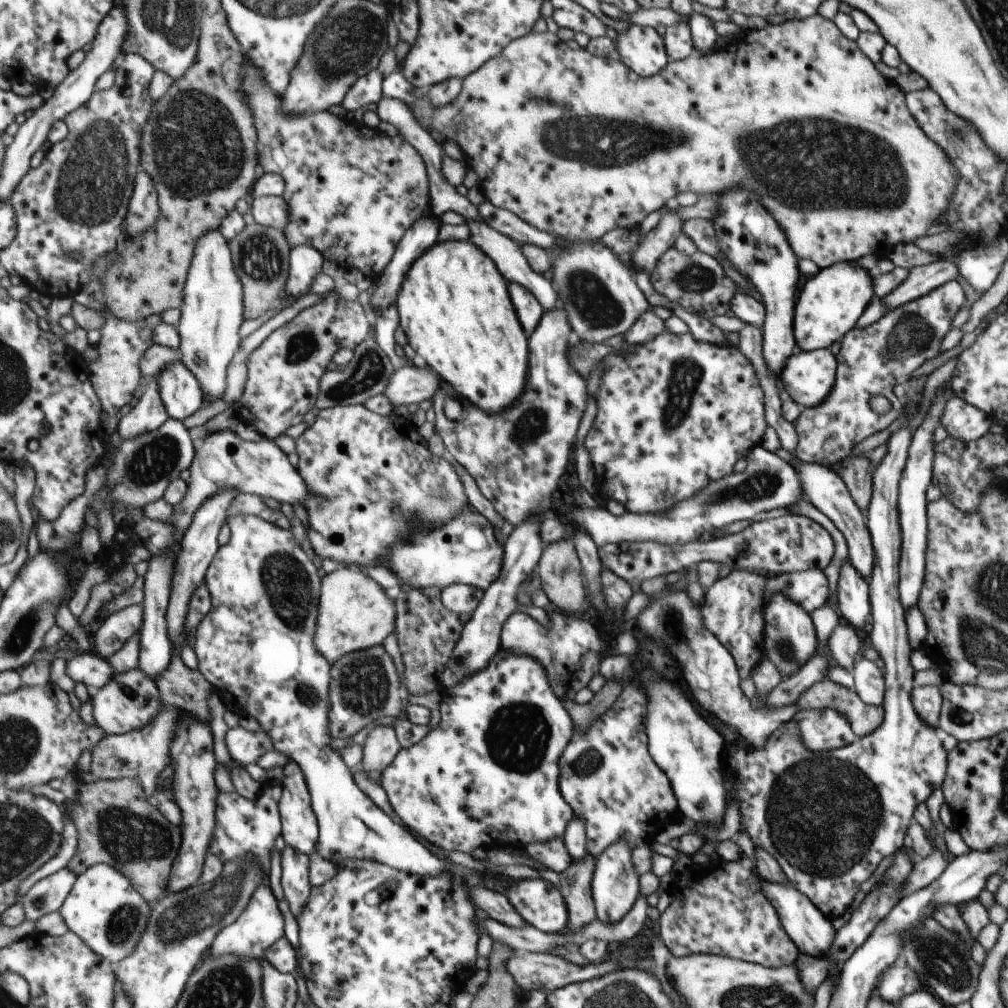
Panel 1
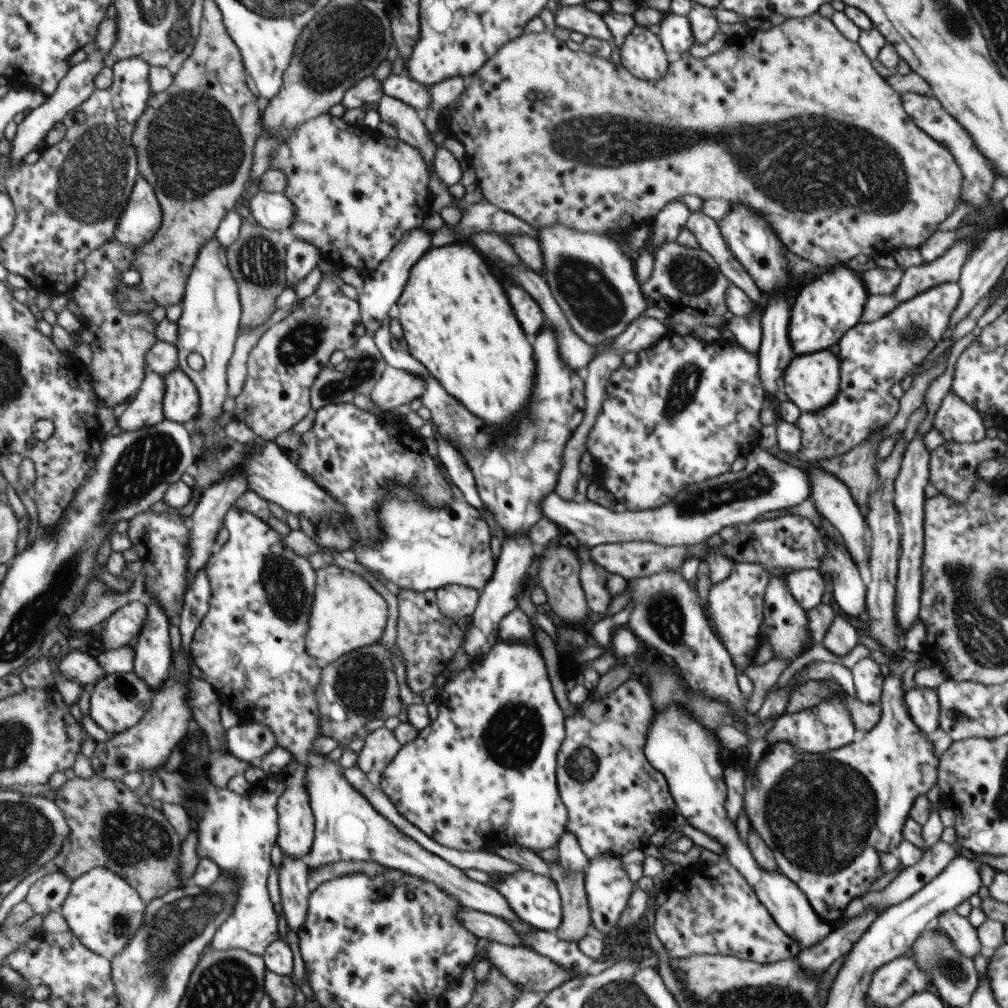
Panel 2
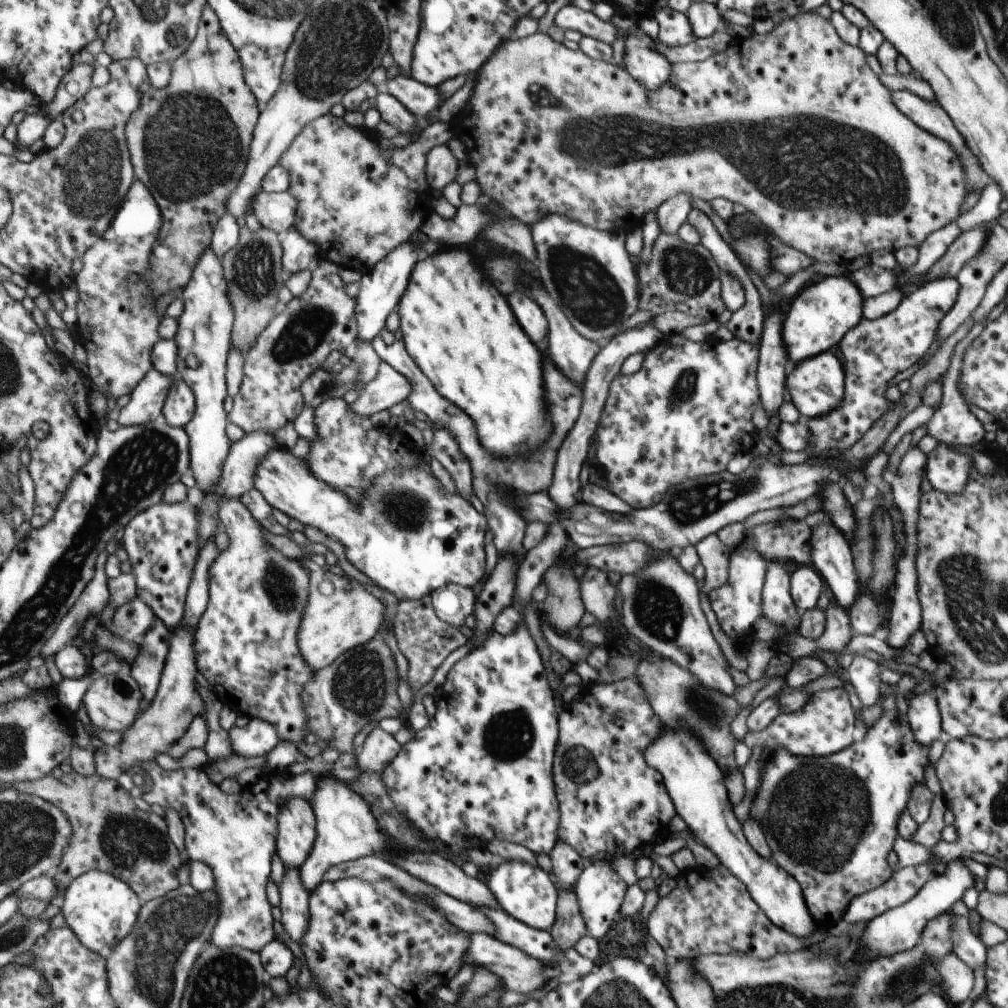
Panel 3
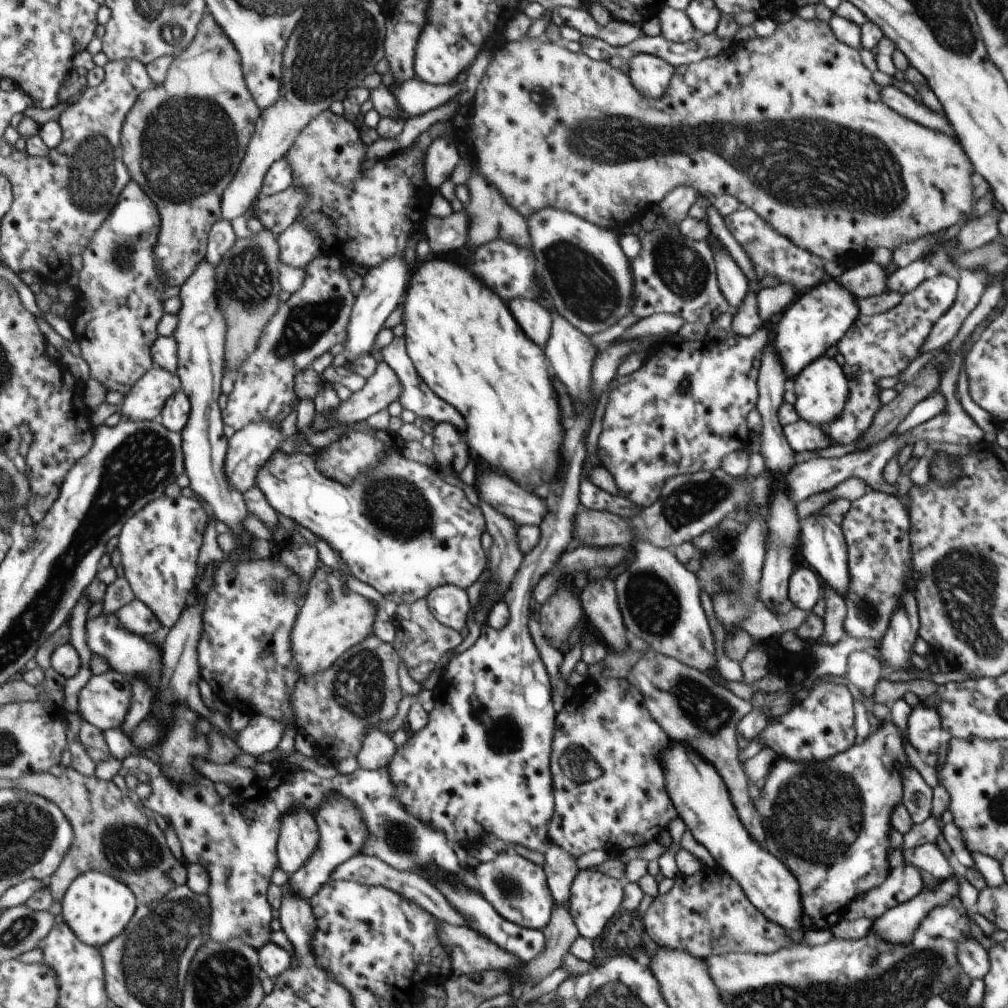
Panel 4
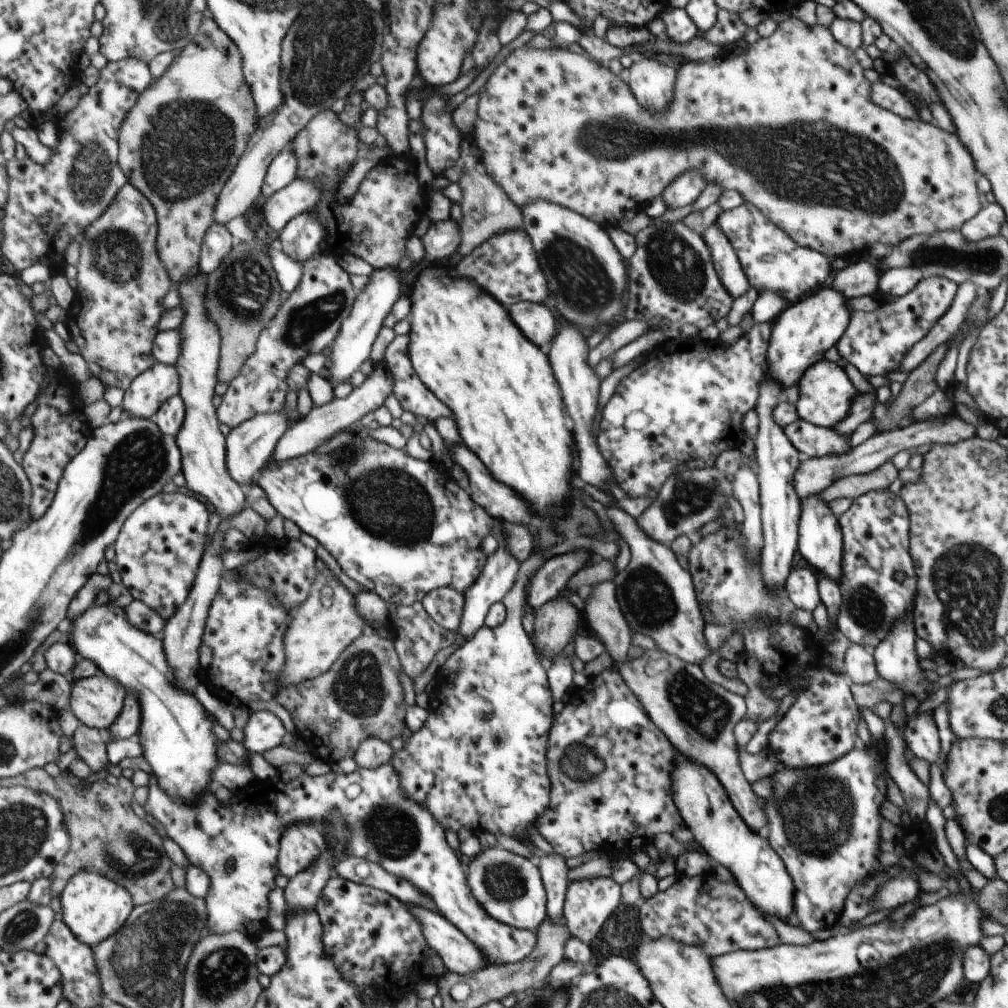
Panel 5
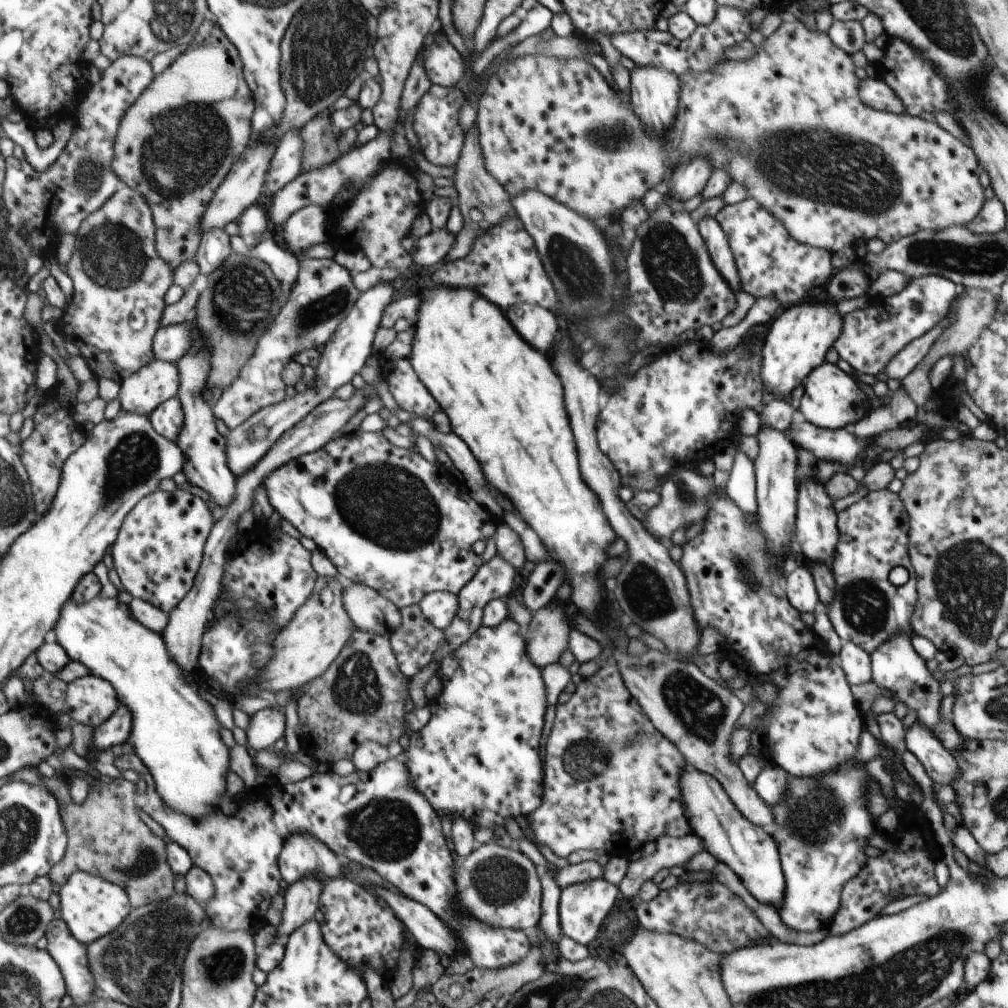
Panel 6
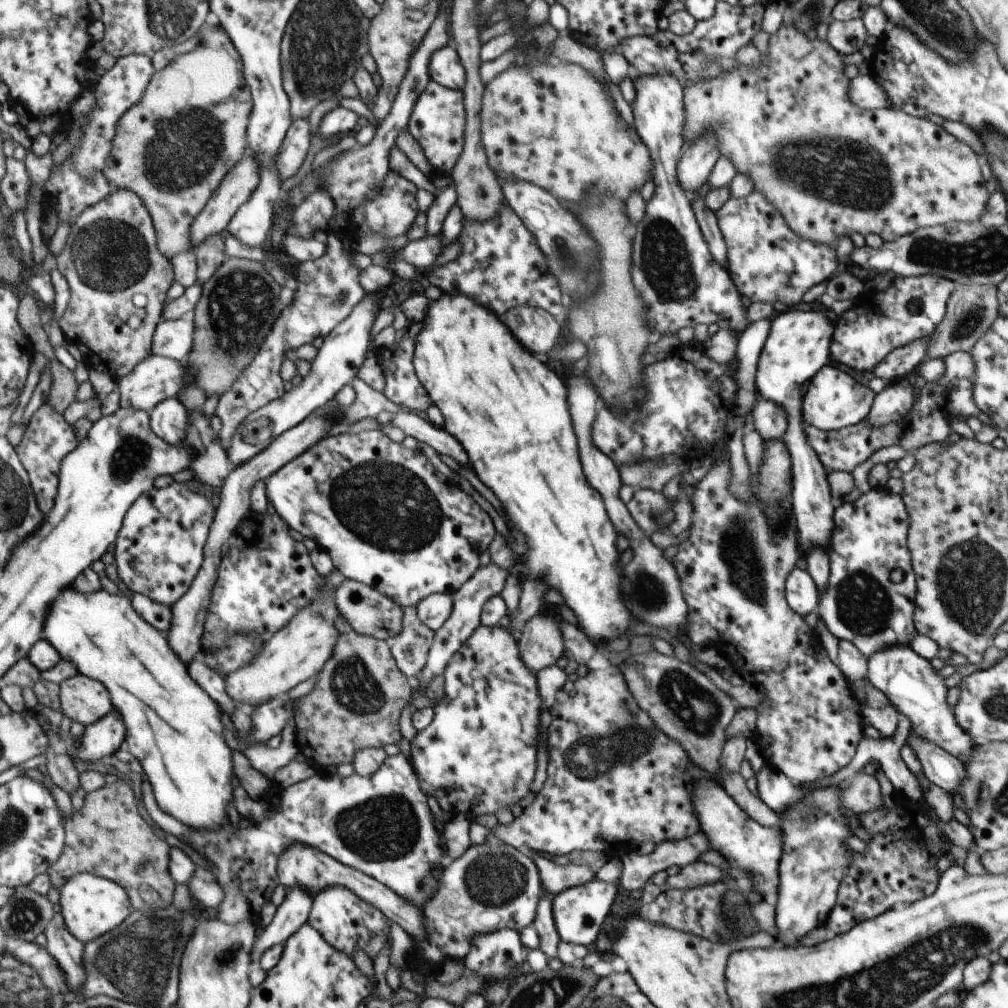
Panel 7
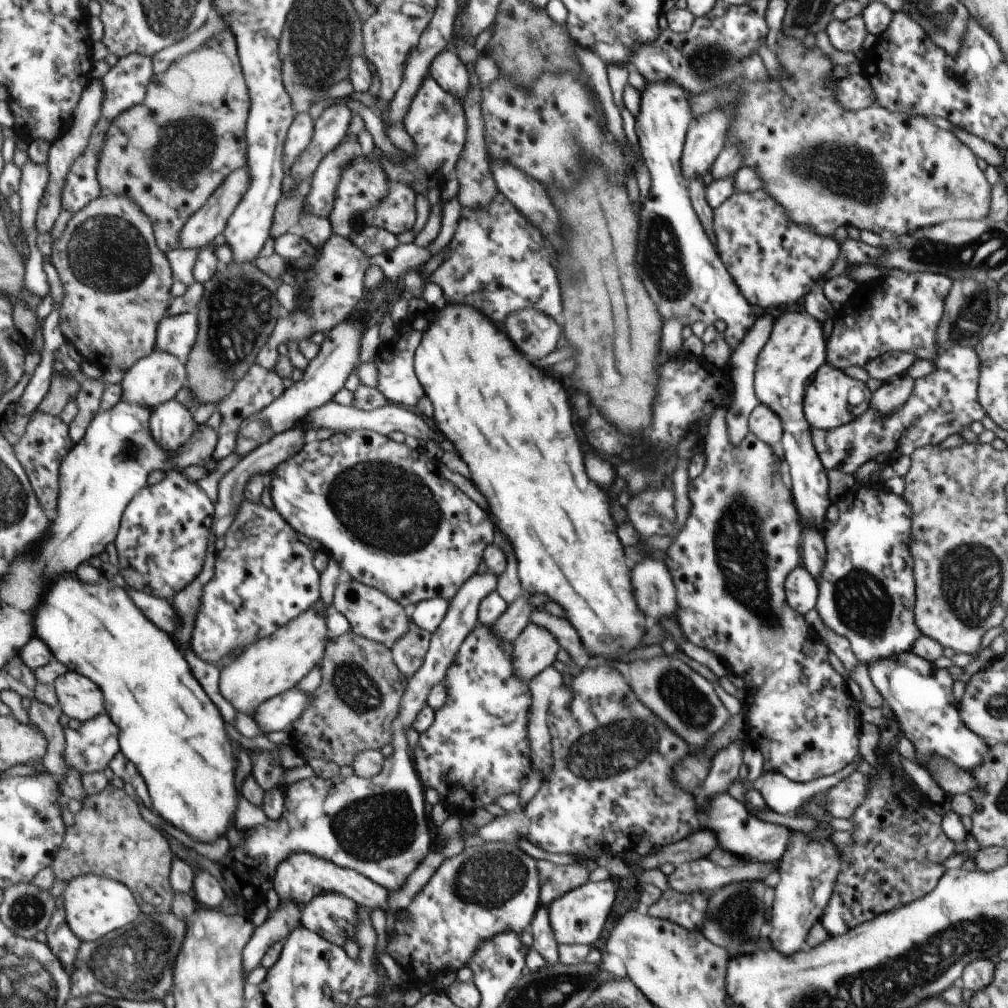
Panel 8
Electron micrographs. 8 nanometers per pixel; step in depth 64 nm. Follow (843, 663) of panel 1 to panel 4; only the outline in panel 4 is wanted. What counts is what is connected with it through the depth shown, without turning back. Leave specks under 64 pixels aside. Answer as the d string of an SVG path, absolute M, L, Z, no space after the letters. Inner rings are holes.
M824 584L823 598L826 600L826 610L823 617L824 634L817 642L834 646L847 635L846 630L844 630L847 611L845 599L826 584Z

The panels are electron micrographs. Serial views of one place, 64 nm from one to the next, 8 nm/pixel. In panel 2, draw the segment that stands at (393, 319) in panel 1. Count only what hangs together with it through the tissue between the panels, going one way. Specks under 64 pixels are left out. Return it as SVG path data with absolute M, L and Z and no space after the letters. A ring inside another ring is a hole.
M386 318L382 326L373 333L373 338L380 354L392 368L409 371L426 380L426 394L422 394L420 402L432 414L431 423L436 436L448 440L472 470L478 494L486 504L493 524L498 524L504 536L522 536L528 532L540 514L540 500L550 494L558 480L560 458L564 444L576 426L584 420L585 380L582 374L578 378L568 366L562 364L556 350L556 340L550 332L542 332L534 338L534 350L538 350L538 390L534 390L534 402L530 402L528 412L522 412L516 424L516 436L504 442L496 442L490 438L482 420L468 412L460 402L456 402L450 394L446 394L444 386L438 382L426 367L418 362L409 352L392 347L390 319Z

